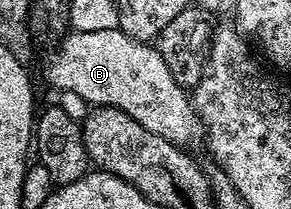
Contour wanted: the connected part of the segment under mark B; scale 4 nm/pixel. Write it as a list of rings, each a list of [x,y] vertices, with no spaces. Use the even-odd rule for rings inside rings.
[[[120,28],[71,31],[59,43],[59,49],[52,51],[43,69],[55,91],[77,91],[88,106],[108,105],[125,111],[133,115],[141,127],[153,131],[153,135],[161,135],[180,147],[191,147],[194,141],[204,140],[203,124],[195,113],[188,90],[173,79],[154,44],[133,39]]]

